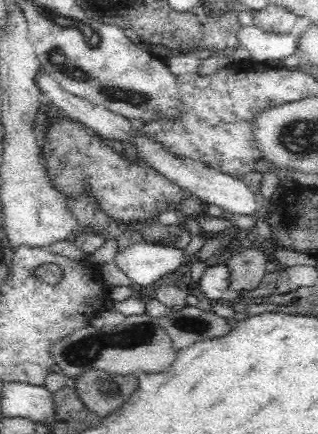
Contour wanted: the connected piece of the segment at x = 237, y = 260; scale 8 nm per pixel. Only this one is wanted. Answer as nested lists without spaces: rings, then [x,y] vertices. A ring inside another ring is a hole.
[[[253,246],[232,253],[224,265],[229,272],[227,282],[232,290],[253,291],[266,274],[266,254]]]

